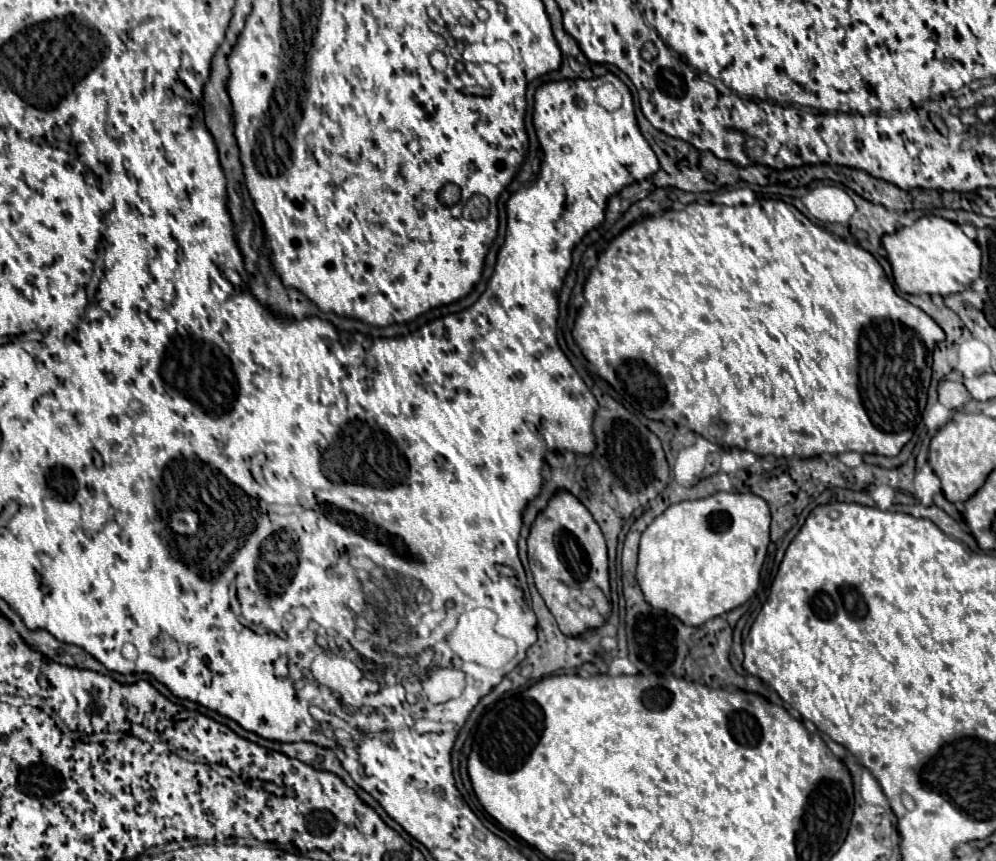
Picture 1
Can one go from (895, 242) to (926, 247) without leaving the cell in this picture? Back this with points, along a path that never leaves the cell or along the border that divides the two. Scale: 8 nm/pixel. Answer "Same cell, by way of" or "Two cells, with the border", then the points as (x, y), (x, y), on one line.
Same cell, by way of (925, 256)

